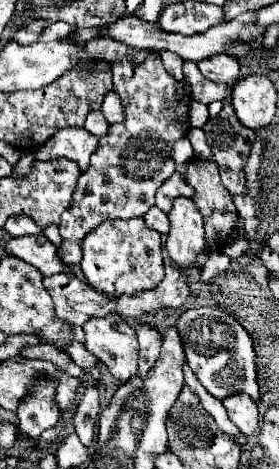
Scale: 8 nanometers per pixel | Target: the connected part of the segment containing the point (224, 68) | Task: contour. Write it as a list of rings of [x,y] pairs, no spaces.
[[[218,54],[214,58],[206,58],[206,60],[198,62],[198,68],[212,82],[222,82],[222,84],[234,86],[234,82],[240,80],[240,62],[238,62],[238,58],[232,58],[228,54]]]

